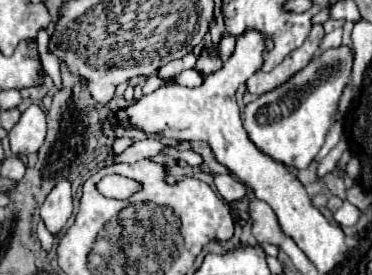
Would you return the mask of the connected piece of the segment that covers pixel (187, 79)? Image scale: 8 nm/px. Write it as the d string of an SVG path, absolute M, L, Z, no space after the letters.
M194 69L184 71L184 73L180 73L180 75L176 77L176 83L186 85L186 87L198 87L198 83L202 83L202 81L204 81L204 77L202 77L198 71L194 71Z

